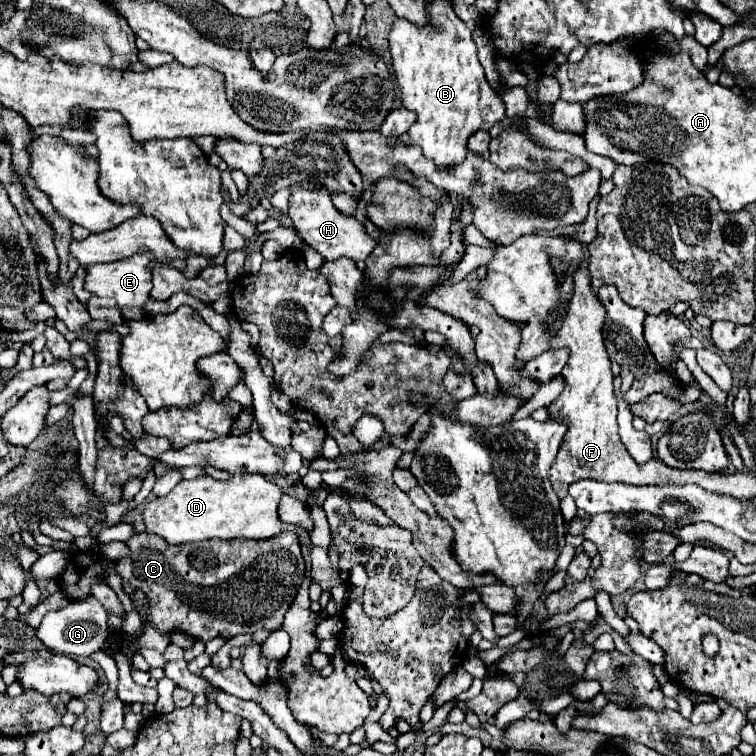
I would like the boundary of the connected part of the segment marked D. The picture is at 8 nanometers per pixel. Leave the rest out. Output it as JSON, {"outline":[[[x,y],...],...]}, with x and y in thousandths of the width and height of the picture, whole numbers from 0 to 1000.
{"outline":[[[316,626],[300,636],[284,636],[276,628],[255,636],[239,636],[218,657],[205,657],[192,668],[192,705],[218,713],[224,721],[242,721],[271,713],[356,713],[372,705],[366,668],[374,647],[353,636],[348,628]]]}

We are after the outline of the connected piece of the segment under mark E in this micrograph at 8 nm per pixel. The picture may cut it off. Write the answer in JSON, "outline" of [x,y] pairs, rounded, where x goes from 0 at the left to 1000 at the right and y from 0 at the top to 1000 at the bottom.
{"outline":[[[181,335],[165,345],[149,345],[144,351],[123,351],[112,358],[112,382],[128,393],[149,393],[163,406],[189,406],[202,380],[202,364],[194,356],[205,345],[202,335]]]}

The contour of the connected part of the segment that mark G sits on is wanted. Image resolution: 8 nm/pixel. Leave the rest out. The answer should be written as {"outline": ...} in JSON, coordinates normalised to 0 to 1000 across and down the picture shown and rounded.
{"outline":[[[115,790],[112,795],[97,795],[83,806],[62,811],[57,816],[54,827],[49,829],[46,840],[70,864],[81,864],[81,866],[91,866],[91,869],[94,866],[118,869],[120,864],[131,861],[136,856],[136,851],[142,848],[142,843],[144,843],[142,811],[126,790]]]}

